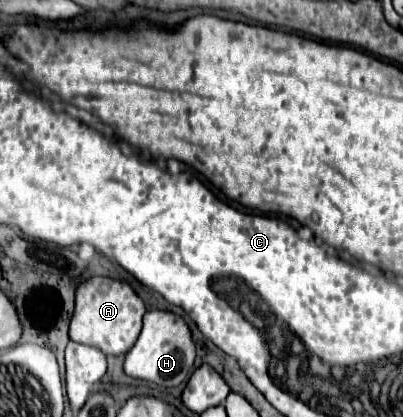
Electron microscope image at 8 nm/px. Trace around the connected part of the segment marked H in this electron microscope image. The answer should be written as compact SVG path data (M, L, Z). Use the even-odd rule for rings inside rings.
M149 310L143 316L143 330L135 342L135 348L125 356L125 372L133 378L145 378L149 382L155 382L155 386L169 390L179 386L187 378L189 370L193 368L193 360L195 344L187 322L173 312Z

